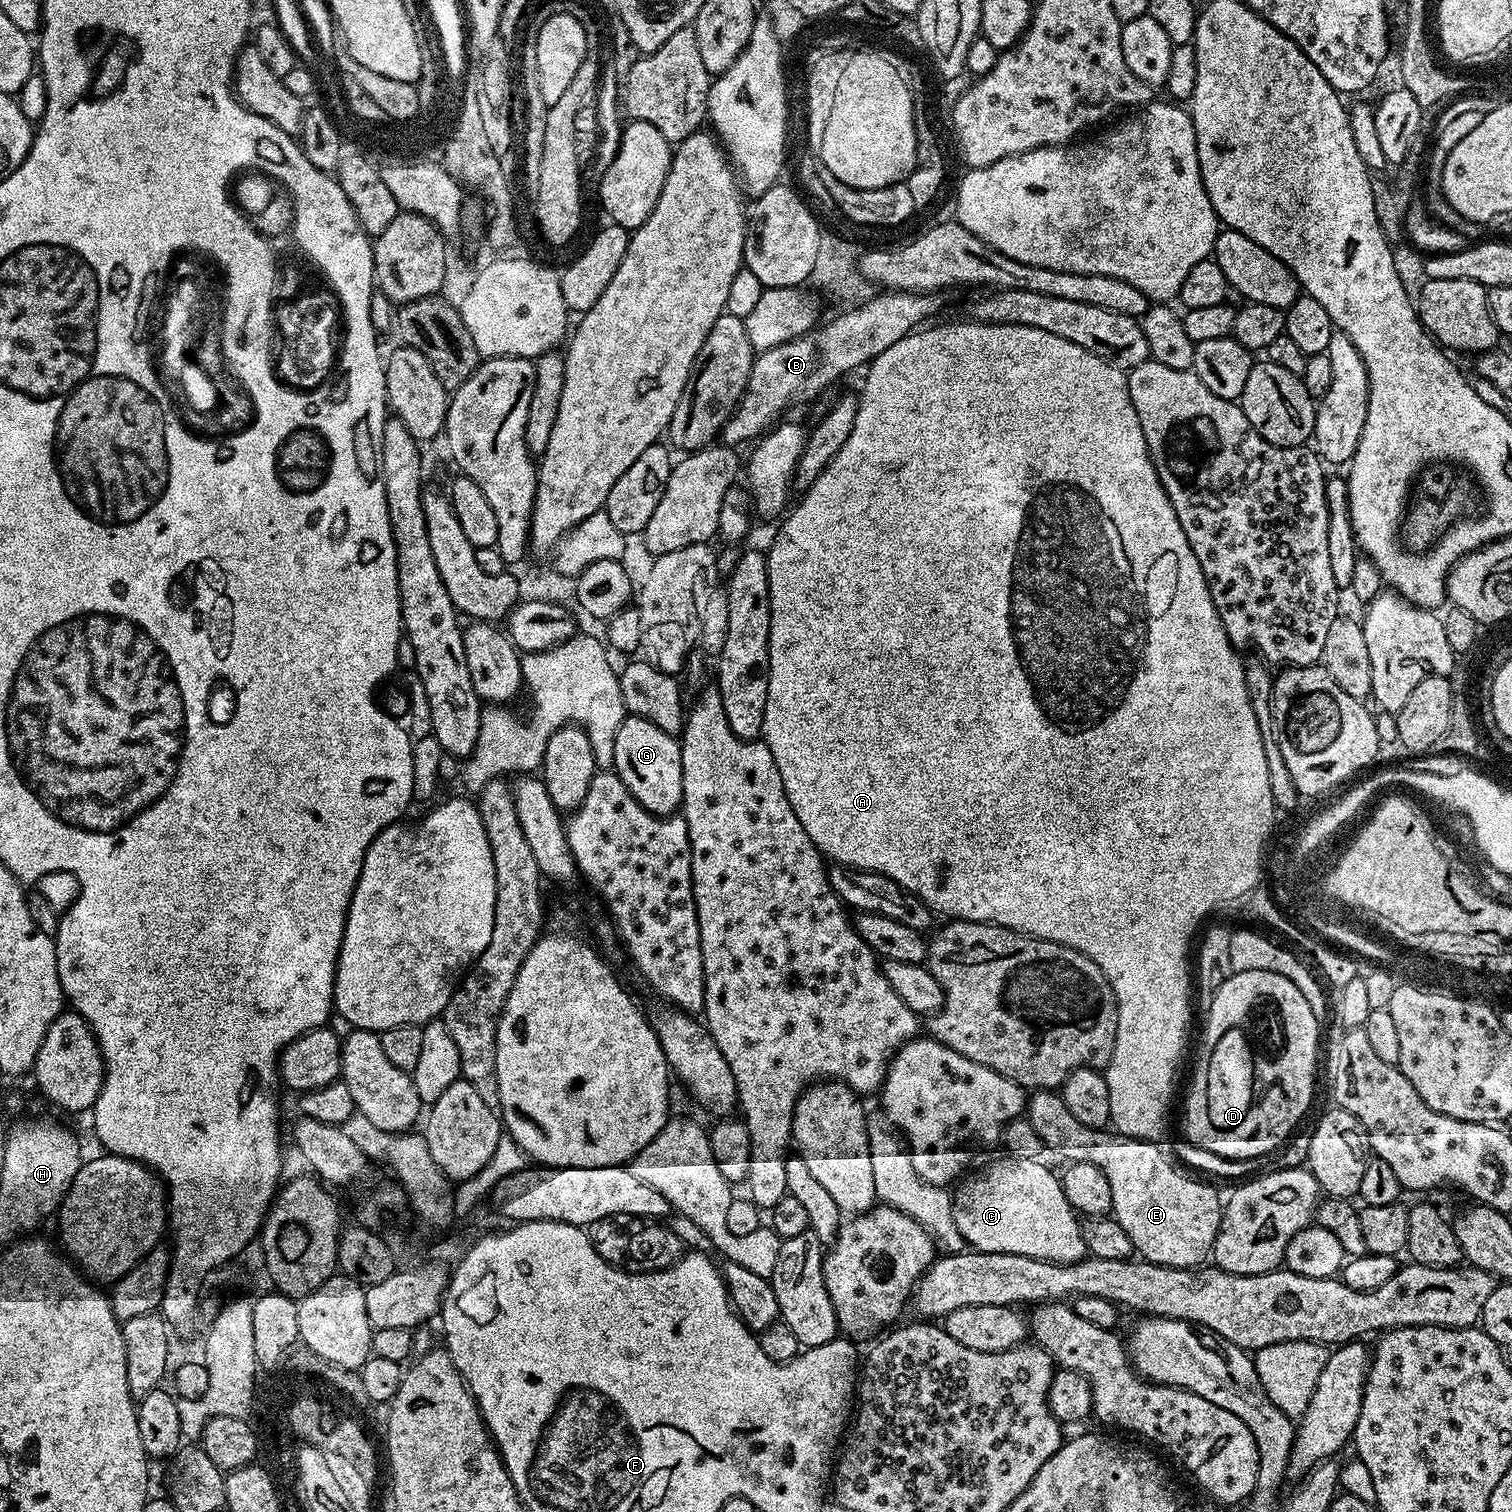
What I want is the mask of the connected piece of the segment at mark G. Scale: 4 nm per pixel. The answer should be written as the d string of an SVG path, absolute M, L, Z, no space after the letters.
M630 715L624 717L614 740L614 756L611 767L616 775L622 778L622 782L630 790L630 794L634 794L637 802L655 816L671 816L683 805L681 762L680 741L677 737L666 734L666 730L658 730L658 726L654 726L654 722L646 722L646 718Z

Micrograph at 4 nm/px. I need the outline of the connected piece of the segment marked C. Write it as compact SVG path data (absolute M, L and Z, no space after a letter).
M1005 1155L1003 1159L986 1165L973 1180L965 1179L959 1185L961 1188L951 1193L954 1226L958 1226L965 1245L978 1252L1022 1254L1055 1264L1077 1264L1085 1259L1089 1251L1084 1241L1082 1220L1066 1198L1061 1177L1057 1173L1055 1176L1040 1158L1031 1160Z

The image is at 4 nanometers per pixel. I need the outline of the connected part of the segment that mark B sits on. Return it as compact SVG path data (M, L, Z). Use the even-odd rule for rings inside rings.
M880 290L875 296L864 304L857 304L849 307L849 312L844 312L841 316L833 318L829 324L821 323L813 327L812 331L804 335L782 342L773 348L763 349L753 359L750 378L746 382L746 390L738 402L738 406L733 410L731 418L724 423L722 433L723 443L729 446L741 446L747 440L755 441L764 436L773 427L776 421L781 419L780 411L788 408L791 404L796 404L799 400L812 400L823 388L828 388L843 372L852 372L855 368L863 369L871 364L882 350L890 350L894 342L906 338L909 332L919 329L921 325L931 316L936 316L944 308L943 291L938 292L894 292L891 290Z

